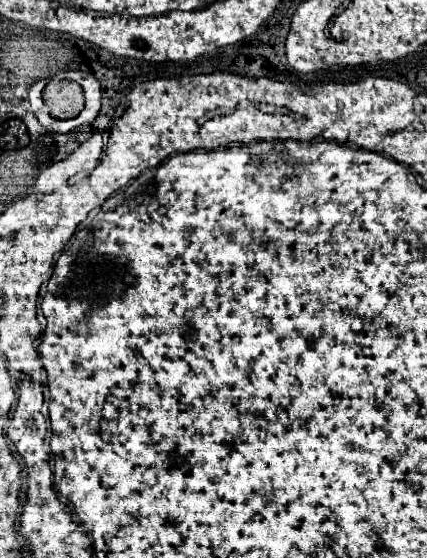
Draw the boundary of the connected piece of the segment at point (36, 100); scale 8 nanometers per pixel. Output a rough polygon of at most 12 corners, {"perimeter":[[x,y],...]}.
{"perimeter":[[50,78],[36,79],[27,95],[29,111],[39,113],[42,92]]}

